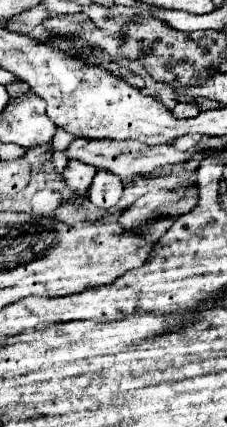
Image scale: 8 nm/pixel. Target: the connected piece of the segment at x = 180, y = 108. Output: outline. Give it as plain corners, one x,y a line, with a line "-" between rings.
176,103
176,107
172,109
172,115
184,119
184,117
196,117
198,111
200,109
194,103

